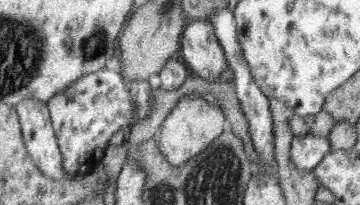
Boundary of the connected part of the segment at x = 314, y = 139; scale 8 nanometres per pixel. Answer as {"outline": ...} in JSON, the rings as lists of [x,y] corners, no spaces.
{"outline":[[[309,133],[294,139],[291,158],[298,170],[312,172],[332,151],[333,145],[329,137],[313,136]]]}

